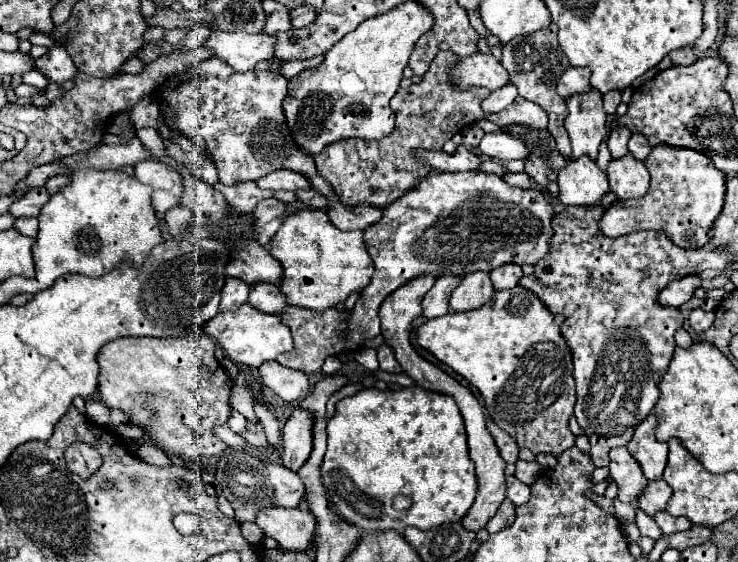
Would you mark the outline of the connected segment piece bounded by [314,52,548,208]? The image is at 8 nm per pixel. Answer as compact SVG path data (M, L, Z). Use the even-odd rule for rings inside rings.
M438 52L420 84L412 84L410 88L400 88L396 92L390 104L396 114L396 128L390 136L382 140L338 140L328 144L320 154L314 156L318 174L334 186L334 192L340 196L342 204L370 204L378 208L392 204L394 200L398 200L398 196L406 194L418 180L432 172L430 164L422 164L422 160L416 160L412 156L416 148L442 150L446 140L482 118L498 126L518 124L526 128L546 128L546 112L542 112L538 104L522 100L520 96L502 112L486 114L480 108L480 102L490 94L486 88L470 88L468 92L460 92L450 84L450 66L454 64L454 60L456 56L452 52Z

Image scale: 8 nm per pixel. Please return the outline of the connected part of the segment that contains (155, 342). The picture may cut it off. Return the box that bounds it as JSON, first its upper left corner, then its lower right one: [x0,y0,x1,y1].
[98,334,232,460]

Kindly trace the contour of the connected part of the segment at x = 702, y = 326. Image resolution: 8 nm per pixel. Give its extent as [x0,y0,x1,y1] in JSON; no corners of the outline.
[690,308,714,334]

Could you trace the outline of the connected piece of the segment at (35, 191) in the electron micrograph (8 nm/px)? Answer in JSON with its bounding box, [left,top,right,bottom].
[10,186,50,218]

